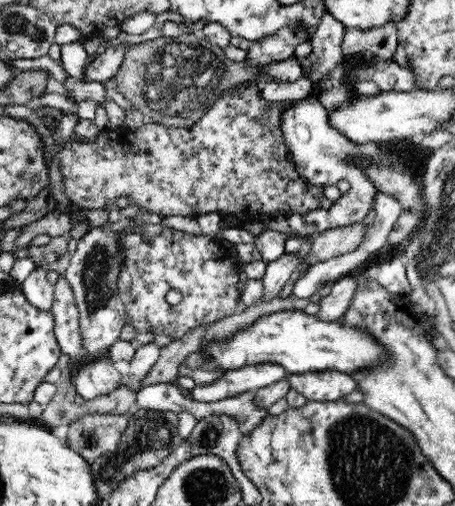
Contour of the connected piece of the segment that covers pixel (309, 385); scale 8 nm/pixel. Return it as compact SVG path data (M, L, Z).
M336 370L318 373L290 373L285 378L288 378L290 388L295 388L308 401L339 401L344 396L362 389L358 380Z

